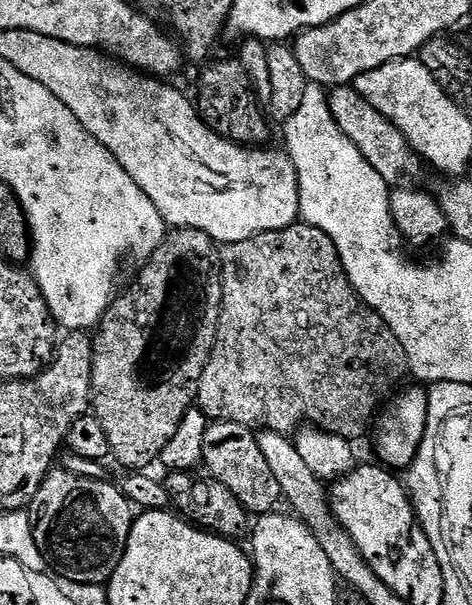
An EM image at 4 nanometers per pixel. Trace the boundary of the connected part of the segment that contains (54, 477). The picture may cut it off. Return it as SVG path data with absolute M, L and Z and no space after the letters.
M54 468L34 496L31 510L35 515L33 535L41 558L49 561L48 565L66 583L78 582L81 586L108 583L115 568L119 568L119 560L123 560L135 517L135 507L125 498L120 485Z

